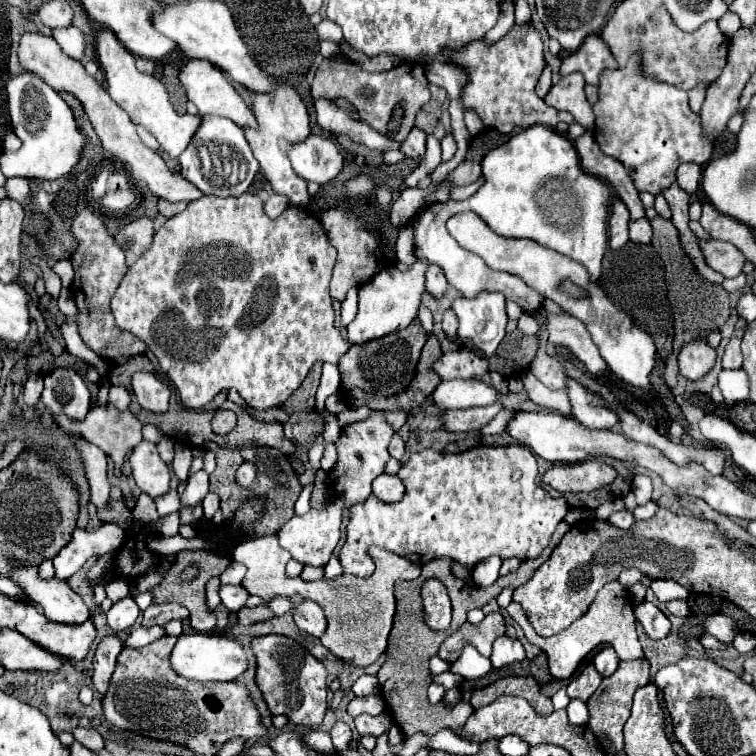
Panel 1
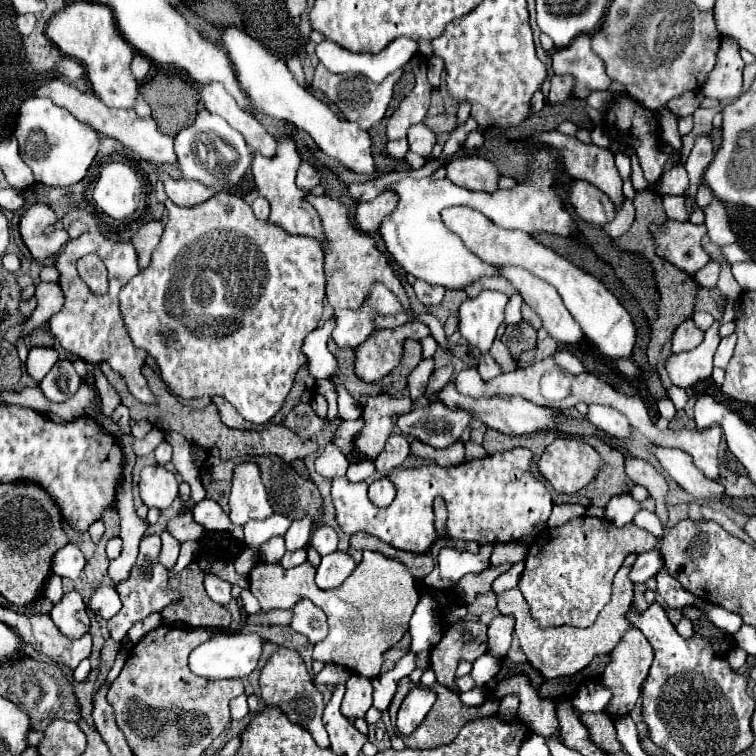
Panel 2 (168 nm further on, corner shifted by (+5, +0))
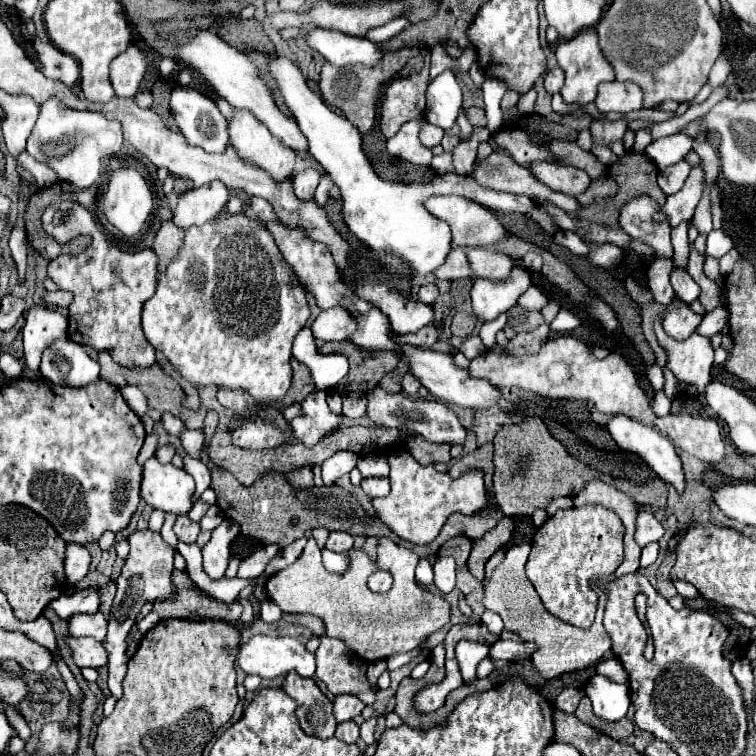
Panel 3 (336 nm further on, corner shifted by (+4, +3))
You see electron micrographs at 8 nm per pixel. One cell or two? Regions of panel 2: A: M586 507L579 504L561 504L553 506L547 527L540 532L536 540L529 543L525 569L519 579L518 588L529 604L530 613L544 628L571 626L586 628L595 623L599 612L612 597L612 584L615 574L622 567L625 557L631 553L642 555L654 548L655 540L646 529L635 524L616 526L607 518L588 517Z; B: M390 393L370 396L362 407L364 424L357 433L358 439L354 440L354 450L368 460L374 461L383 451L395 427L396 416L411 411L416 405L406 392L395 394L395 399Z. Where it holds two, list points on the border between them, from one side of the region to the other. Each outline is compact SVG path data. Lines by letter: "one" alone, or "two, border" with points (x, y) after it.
A: two, border (586, 514), (569, 518), (558, 526), (547, 526)
B: one

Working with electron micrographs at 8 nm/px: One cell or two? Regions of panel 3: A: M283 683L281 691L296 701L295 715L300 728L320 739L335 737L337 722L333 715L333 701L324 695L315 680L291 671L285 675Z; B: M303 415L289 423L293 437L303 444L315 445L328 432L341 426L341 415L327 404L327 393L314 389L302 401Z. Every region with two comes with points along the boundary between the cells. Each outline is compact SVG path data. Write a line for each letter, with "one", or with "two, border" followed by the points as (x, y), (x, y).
A: one
B: one

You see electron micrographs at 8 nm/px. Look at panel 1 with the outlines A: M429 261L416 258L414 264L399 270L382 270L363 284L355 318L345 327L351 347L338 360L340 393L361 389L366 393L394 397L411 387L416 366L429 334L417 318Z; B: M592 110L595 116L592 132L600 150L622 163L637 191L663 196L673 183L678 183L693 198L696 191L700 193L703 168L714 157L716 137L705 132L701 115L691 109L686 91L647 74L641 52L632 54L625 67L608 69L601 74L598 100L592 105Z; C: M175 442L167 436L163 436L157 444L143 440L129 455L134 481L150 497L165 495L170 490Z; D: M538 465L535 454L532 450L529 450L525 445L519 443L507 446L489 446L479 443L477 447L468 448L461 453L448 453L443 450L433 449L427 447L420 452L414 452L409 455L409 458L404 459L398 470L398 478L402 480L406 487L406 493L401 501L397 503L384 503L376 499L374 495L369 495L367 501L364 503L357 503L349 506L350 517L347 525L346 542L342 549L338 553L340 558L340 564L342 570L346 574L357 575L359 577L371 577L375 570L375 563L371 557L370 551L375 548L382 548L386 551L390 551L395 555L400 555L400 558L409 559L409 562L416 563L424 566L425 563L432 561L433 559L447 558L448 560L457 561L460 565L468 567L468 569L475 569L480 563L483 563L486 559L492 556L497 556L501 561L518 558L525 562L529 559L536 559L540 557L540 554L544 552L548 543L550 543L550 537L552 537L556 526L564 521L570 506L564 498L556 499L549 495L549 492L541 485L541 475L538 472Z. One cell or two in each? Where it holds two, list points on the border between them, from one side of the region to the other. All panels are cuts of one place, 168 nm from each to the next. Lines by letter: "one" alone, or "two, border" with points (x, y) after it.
A: two, border (416, 318), (403, 328), (360, 343), (351, 344)
B: two, border (703, 167), (695, 162), (682, 163), (675, 171), (675, 182)
C: two, border (157, 444), (156, 450), (159, 456), (170, 466)
D: one

